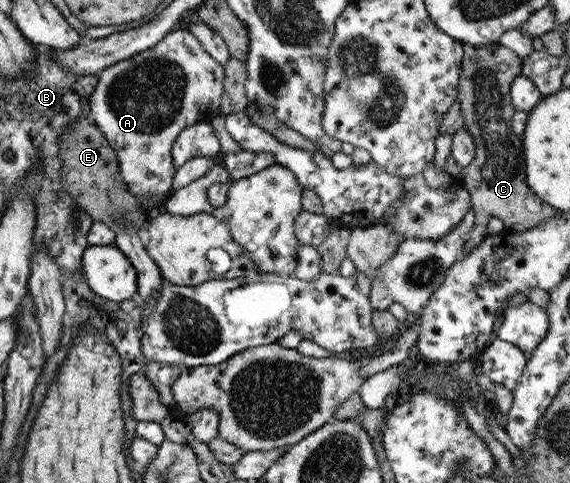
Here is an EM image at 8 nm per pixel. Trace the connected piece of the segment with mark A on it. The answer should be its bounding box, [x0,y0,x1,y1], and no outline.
[88,27,223,203]

